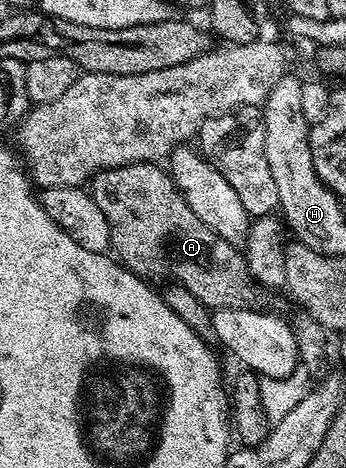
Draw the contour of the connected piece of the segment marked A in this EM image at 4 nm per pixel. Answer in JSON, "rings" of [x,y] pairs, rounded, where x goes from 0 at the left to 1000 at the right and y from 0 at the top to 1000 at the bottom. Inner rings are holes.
{"rings":[[[373,348],[364,357],[312,357],[269,376],[263,415],[275,438],[298,447],[309,481],[321,481],[315,526],[350,568],[410,592],[480,588],[480,598],[558,626],[610,665],[763,654],[769,624],[717,588],[705,543],[598,489],[598,481],[552,455],[474,355]]]}

